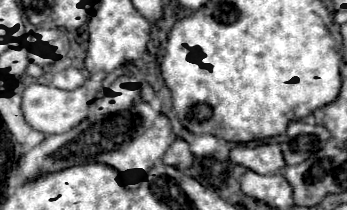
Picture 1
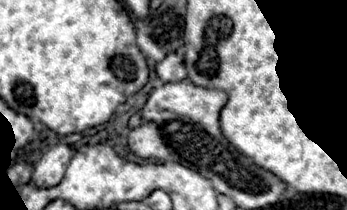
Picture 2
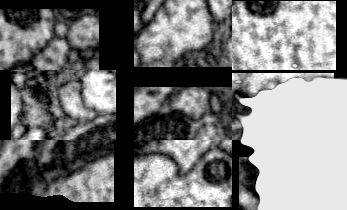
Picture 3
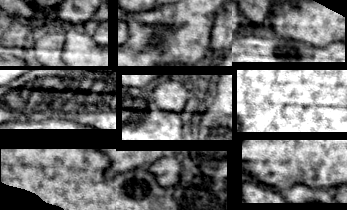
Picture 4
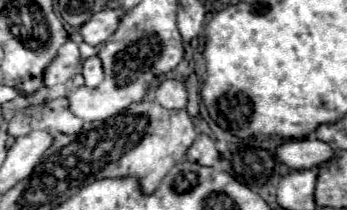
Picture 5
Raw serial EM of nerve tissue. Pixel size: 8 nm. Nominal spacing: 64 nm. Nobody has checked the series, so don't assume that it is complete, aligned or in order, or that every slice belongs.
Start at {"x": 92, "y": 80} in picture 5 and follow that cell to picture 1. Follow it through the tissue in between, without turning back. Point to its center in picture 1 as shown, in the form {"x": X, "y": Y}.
{"x": 72, "y": 78}

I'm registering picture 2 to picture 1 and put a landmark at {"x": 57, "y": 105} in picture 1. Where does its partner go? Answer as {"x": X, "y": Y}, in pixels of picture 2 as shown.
{"x": 186, "y": 197}

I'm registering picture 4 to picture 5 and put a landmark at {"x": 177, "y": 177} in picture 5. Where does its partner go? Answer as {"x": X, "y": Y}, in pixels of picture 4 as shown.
{"x": 128, "y": 181}

